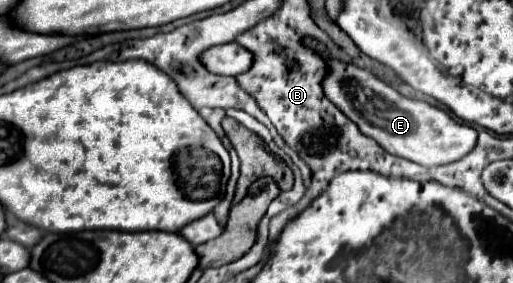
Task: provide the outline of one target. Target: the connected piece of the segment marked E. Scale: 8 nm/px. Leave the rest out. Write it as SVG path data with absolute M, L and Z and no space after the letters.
M306 37L304 45L308 45L314 53L318 53L328 63L328 73L322 81L324 95L348 119L352 119L366 137L372 137L388 153L414 161L424 167L432 167L432 165L444 165L444 163L458 161L460 157L464 157L466 153L474 149L478 133L470 125L456 123L446 111L432 107L424 101L402 97L396 89L386 85L382 79L378 79L368 69L334 59L330 51L326 49L326 45L312 37Z

